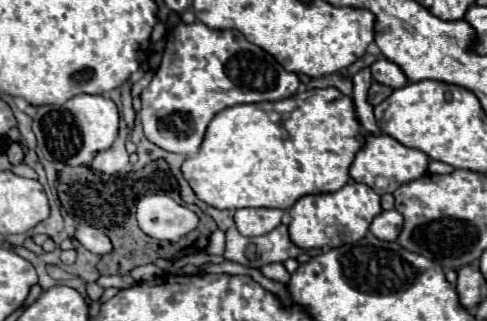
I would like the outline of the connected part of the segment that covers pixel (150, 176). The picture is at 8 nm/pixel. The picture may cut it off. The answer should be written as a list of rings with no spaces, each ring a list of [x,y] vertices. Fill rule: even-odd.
[[[163,159],[151,161],[149,165],[145,165],[139,171],[131,171],[127,175],[105,175],[99,171],[93,171],[87,165],[81,167],[71,167],[67,165],[61,173],[59,173],[59,181],[57,181],[57,191],[59,191],[59,199],[63,203],[63,207],[77,215],[77,219],[87,221],[89,225],[101,229],[113,243],[113,253],[103,257],[99,261],[99,271],[101,275],[129,275],[131,269],[139,267],[139,265],[147,265],[147,263],[155,263],[157,259],[167,259],[167,261],[177,261],[181,255],[195,255],[207,249],[209,245],[209,237],[211,233],[217,229],[215,221],[205,215],[197,205],[187,205],[181,199],[181,191],[179,191],[179,183],[173,177],[169,165]],[[147,193],[165,193],[169,195],[173,201],[179,201],[181,205],[187,205],[191,211],[197,213],[199,217],[199,225],[197,229],[193,229],[189,235],[183,235],[177,243],[169,243],[169,241],[155,241],[149,239],[145,233],[141,233],[137,221],[135,221],[135,203],[139,201],[139,197],[147,195]]]

